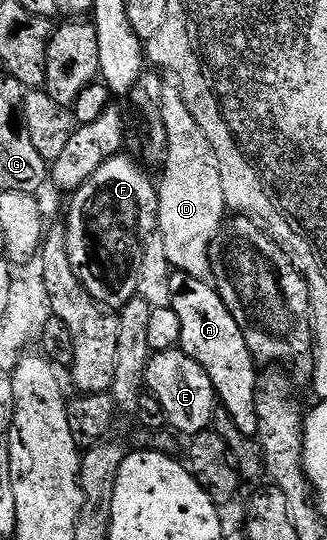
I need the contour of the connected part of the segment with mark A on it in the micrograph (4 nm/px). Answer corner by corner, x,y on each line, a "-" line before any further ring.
173,269
169,272
169,285
169,306
179,317
180,350
190,355
207,373
216,402
231,413
235,429
244,435
256,436
255,393
259,371
256,371
253,354
243,341
239,325
235,325
235,317
227,313
227,305
223,305
216,287
206,279

